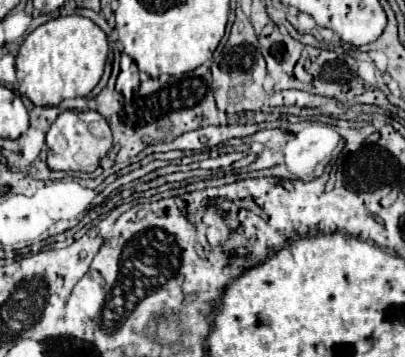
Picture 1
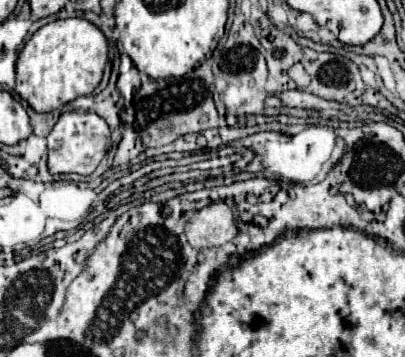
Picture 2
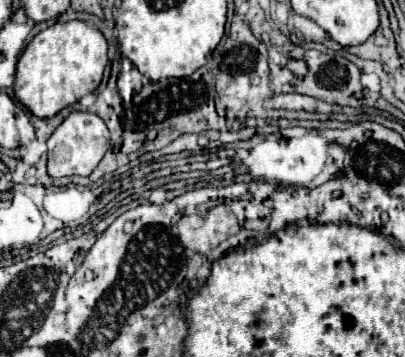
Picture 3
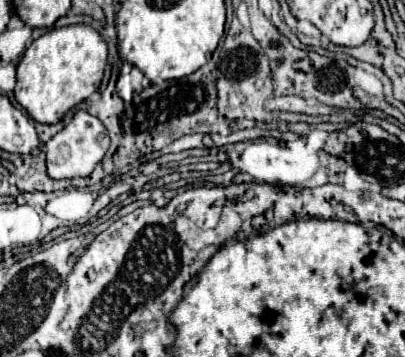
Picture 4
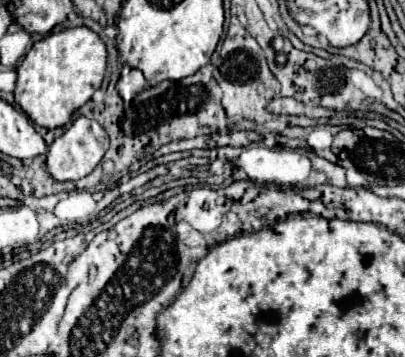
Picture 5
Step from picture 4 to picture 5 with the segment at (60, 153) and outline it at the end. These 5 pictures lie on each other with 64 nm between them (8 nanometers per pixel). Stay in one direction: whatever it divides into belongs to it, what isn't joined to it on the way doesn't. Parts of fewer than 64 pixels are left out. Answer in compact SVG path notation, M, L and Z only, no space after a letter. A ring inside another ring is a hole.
M80 116L80 118L76 118L72 122L72 126L60 138L56 138L50 144L48 160L46 160L48 172L52 174L52 178L56 178L60 182L80 180L80 178L88 176L100 164L106 150L108 150L108 134L106 134L106 130L96 120Z

